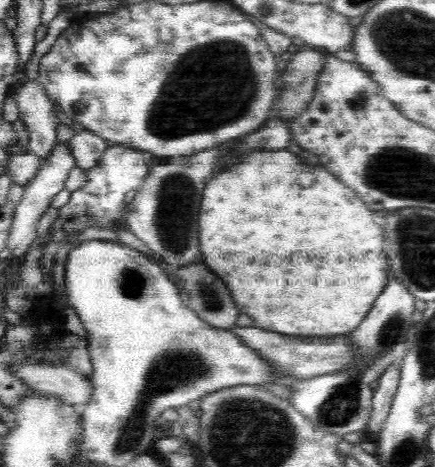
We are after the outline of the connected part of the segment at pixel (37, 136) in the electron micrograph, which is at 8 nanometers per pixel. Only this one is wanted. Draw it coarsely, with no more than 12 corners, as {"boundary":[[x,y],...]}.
{"boundary":[[40,80],[18,87],[27,150],[46,158],[60,124]]}

